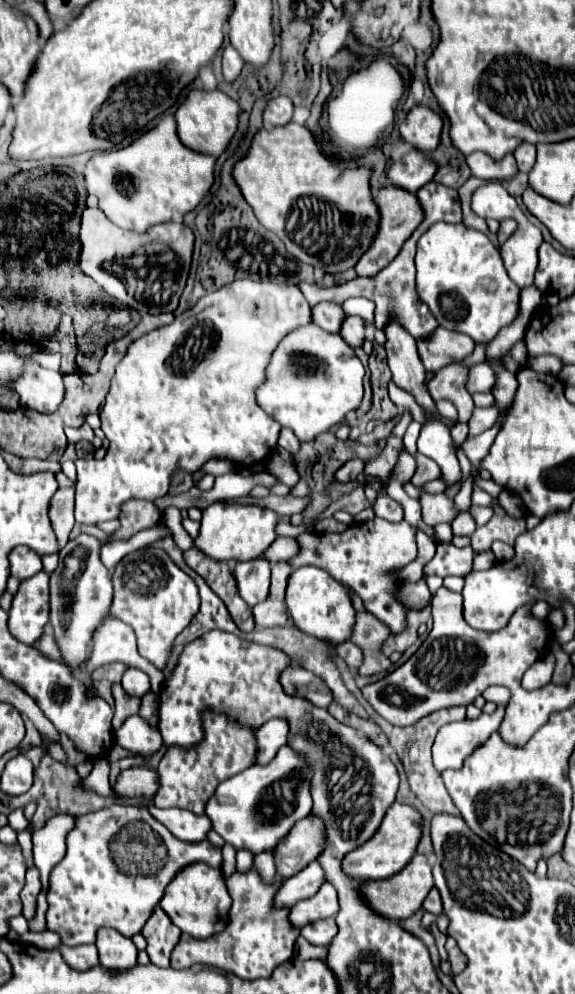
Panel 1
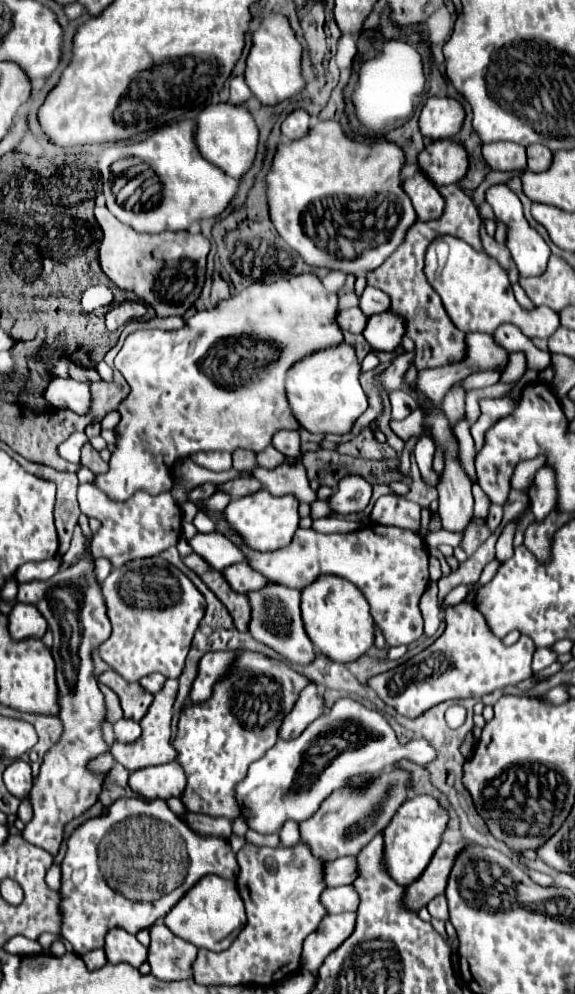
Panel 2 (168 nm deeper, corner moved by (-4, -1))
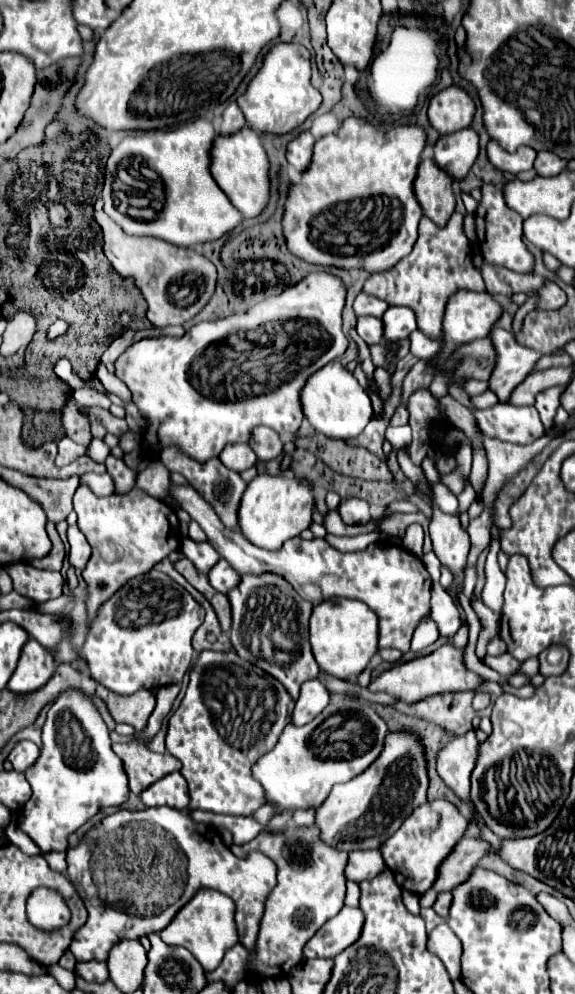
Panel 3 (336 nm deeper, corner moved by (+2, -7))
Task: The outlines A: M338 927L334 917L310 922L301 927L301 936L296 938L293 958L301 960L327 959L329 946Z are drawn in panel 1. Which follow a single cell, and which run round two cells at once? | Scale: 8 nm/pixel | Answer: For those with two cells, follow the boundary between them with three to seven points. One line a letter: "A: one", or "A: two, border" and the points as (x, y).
A: two, border (301, 936), (310, 943), (328, 946)

